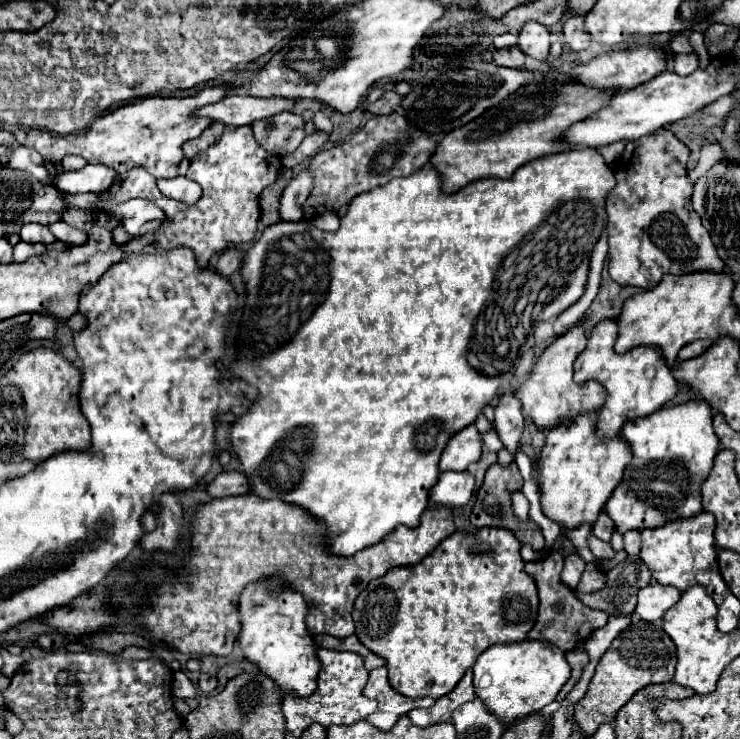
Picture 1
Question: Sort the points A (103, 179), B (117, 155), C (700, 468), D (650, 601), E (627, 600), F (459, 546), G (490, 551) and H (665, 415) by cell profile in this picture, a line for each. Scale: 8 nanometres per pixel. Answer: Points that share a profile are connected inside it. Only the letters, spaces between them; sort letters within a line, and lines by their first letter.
A
B
C H
D
E
F G

